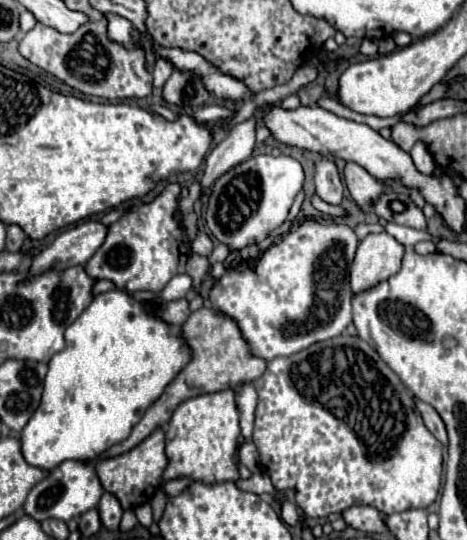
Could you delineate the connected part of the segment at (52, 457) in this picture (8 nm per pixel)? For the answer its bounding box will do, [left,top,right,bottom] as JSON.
[20,291,190,469]

